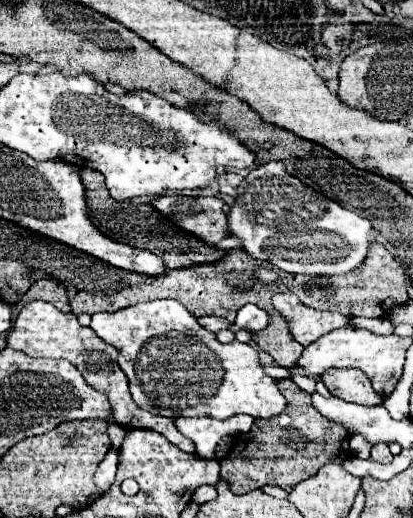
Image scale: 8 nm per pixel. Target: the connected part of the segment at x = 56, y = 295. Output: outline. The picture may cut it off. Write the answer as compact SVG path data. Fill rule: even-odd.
M48 277L48 279L34 281L32 287L30 287L30 301L36 301L36 299L42 299L42 301L52 303L62 313L68 313L70 311L68 297L66 297L66 287L60 281L56 281L56 279L50 279Z

